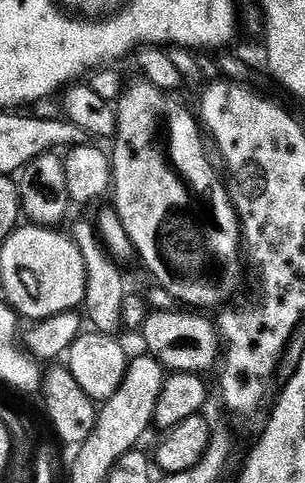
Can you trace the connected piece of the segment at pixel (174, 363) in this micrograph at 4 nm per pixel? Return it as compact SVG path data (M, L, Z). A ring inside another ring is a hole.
M193 312L154 313L147 316L140 337L146 344L145 352L154 357L170 373L196 373L206 375L210 368L220 361L220 336L213 320L209 316L193 317Z

